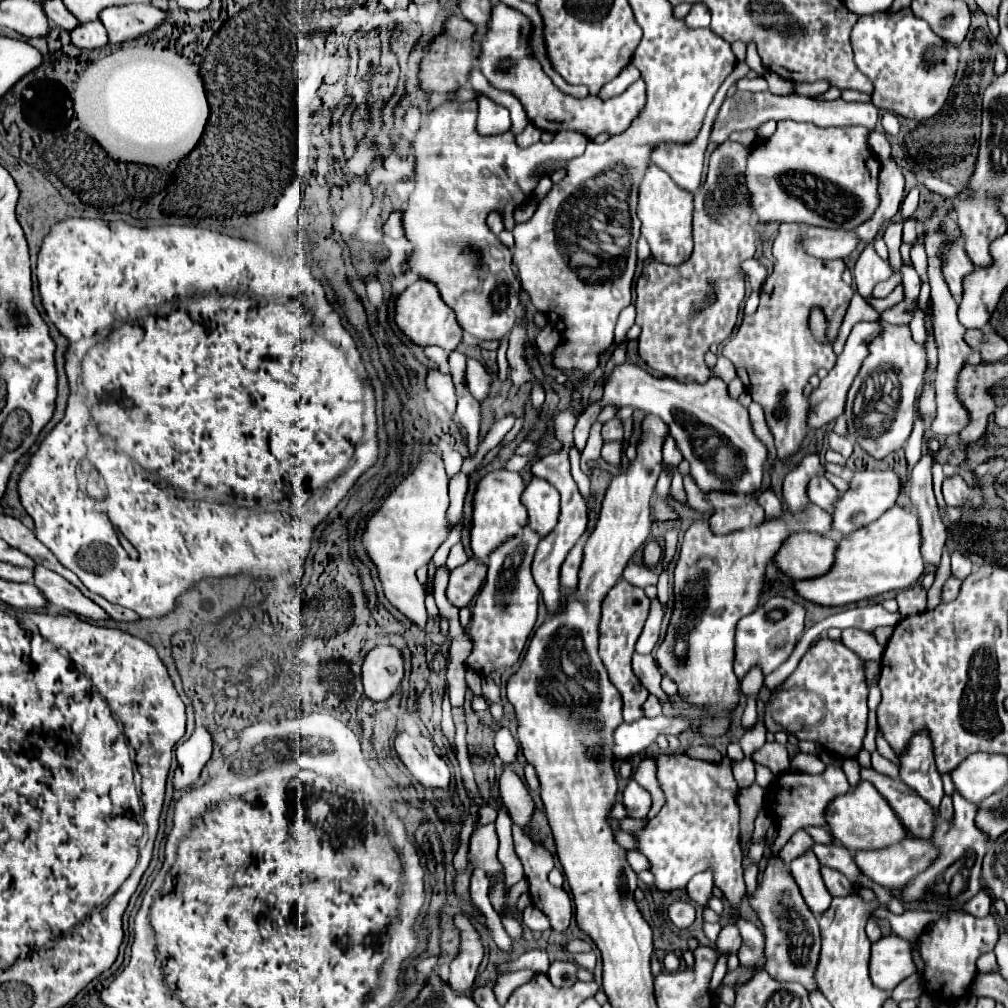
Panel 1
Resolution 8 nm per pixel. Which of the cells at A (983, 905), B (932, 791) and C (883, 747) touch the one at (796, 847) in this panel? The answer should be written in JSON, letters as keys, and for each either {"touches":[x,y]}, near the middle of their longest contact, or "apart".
{"A":"apart","B":"apart","C":"apart"}

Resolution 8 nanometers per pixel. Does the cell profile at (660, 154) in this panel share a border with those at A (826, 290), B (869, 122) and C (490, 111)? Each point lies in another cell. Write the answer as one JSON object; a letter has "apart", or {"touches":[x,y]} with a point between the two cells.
{"A":"apart","B":{"touches":[714,119]},"C":"apart"}

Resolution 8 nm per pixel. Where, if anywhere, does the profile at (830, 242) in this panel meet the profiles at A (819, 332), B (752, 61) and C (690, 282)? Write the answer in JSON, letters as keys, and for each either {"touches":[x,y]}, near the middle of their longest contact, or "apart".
{"A":"apart","B":"apart","C":"apart"}

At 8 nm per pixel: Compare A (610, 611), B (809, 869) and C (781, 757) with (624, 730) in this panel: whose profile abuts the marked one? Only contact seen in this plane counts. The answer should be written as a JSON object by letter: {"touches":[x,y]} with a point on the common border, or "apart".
{"A":{"touches":[633,720]},"B":"apart","C":"apart"}

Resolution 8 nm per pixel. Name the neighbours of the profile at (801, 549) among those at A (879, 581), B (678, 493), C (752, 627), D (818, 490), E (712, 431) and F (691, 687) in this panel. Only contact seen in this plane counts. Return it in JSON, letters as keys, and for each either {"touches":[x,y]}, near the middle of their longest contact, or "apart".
{"A":{"touches":[826,570]},"B":"apart","C":"apart","D":"apart","E":"apart","F":{"touches":[799,531]}}

